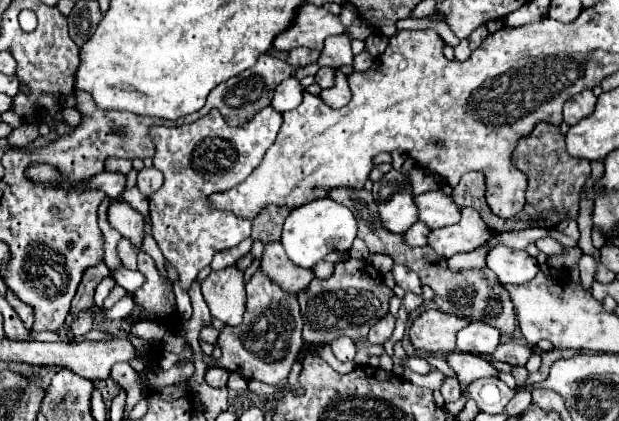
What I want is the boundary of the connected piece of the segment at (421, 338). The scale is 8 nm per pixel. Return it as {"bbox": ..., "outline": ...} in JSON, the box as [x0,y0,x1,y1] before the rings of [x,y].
{"bbox":[410,308,466,356],"outline":[[[430,308],[414,318],[410,326],[410,342],[414,350],[448,356],[456,350],[456,334],[466,324],[464,318]]]}

